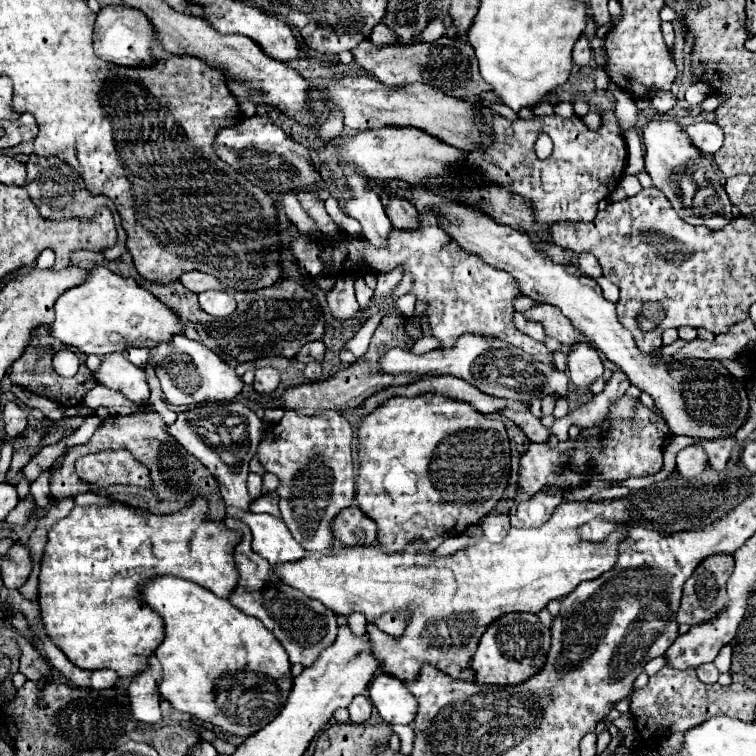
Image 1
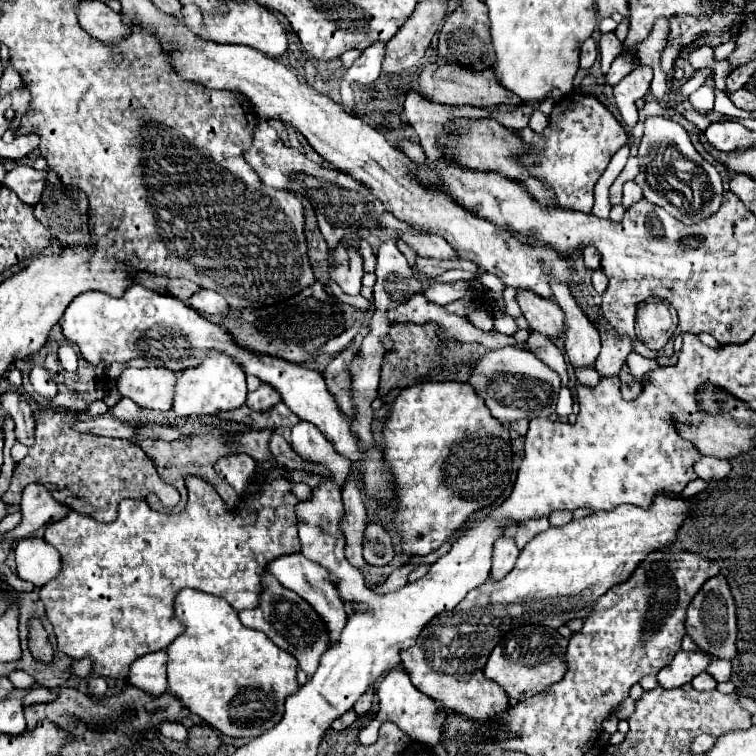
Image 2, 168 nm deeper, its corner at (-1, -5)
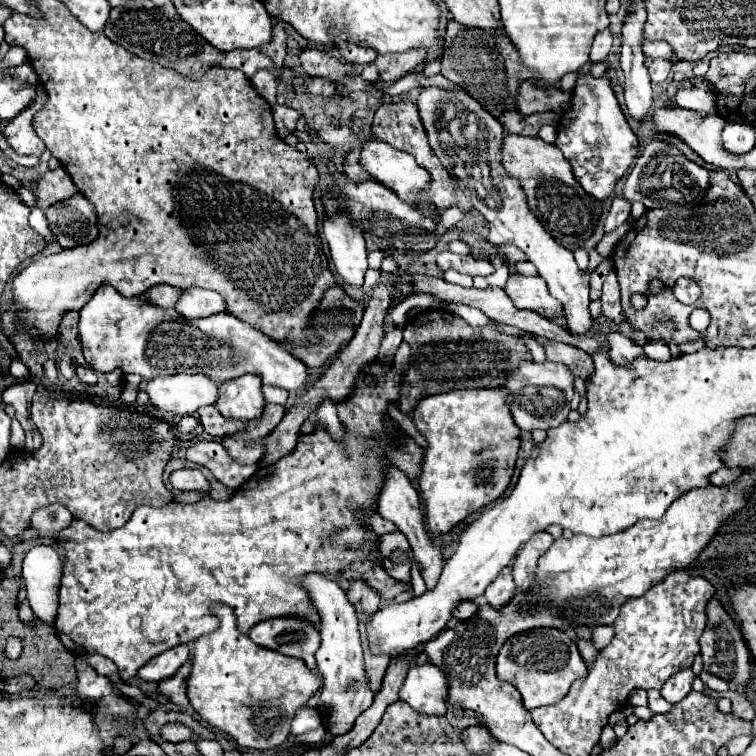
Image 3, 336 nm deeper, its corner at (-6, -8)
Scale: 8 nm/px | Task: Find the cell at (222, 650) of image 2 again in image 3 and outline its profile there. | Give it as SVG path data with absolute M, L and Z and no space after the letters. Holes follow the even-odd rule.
M214 604L214 614L220 618L220 628L214 634L206 634L190 644L192 674L188 678L188 700L204 722L230 734L240 746L252 750L276 748L286 742L296 710L314 696L314 692L322 686L322 678L298 658L282 656L278 652L274 654L268 648L258 648L248 636L238 632L234 614L228 606Z

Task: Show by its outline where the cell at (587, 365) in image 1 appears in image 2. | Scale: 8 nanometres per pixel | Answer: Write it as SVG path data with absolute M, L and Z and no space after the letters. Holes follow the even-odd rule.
M553 285L553 293L559 307L565 311L565 351L571 365L575 369L593 367L601 347L601 335L597 327L585 317L585 313L581 313L581 309L577 309L577 303L573 301L573 297L569 297L569 289L565 289L565 285Z

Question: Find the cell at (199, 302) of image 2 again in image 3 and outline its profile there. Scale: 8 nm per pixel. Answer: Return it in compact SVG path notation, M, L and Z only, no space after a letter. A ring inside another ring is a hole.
M186 288L182 292L182 296L178 298L176 306L178 312L182 312L184 318L194 320L194 318L206 318L206 316L214 316L220 312L226 312L224 300L218 292L214 290L204 290L204 288Z

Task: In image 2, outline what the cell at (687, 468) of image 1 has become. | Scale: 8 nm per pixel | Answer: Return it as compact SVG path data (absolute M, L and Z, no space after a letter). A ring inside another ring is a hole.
M701 457L697 463L693 463L693 471L697 473L699 479L703 481L715 481L715 479L723 479L729 473L729 461L725 459L717 459L717 457Z

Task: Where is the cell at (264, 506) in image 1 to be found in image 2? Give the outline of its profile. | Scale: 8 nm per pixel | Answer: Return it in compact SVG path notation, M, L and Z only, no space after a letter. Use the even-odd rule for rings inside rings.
M265 471L261 475L255 475L253 481L249 483L249 489L245 491L245 497L241 497L239 501L239 509L225 509L225 503L221 501L221 497L217 495L214 487L209 483L197 477L188 477L185 481L187 489L189 489L189 501L185 505L185 509L177 515L167 515L167 513L157 513L153 511L145 501L141 499L123 499L119 503L117 509L117 519L113 523L103 523L97 521L89 515L81 515L77 511L69 511L67 517L63 517L57 523L47 525L45 531L45 541L49 545L53 545L59 555L61 555L61 571L55 579L51 579L47 585L43 585L43 589L39 591L39 597L45 605L47 611L47 619L51 621L53 629L55 629L55 637L57 637L57 647L69 655L71 659L91 659L93 661L93 673L101 675L101 677L113 677L113 679L127 679L129 675L129 667L137 657L143 657L147 653L153 651L161 651L167 649L167 645L177 637L177 633L181 633L181 623L173 617L173 597L179 589L191 587L197 591L205 591L217 597L223 597L235 611L243 611L243 609L251 609L253 605L257 605L257 589L261 587L261 569L265 569L265 565L273 559L279 557L281 553L295 553L299 551L299 541L297 541L297 517L295 517L295 505L297 505L297 497L291 493L291 483L283 477L281 471Z

